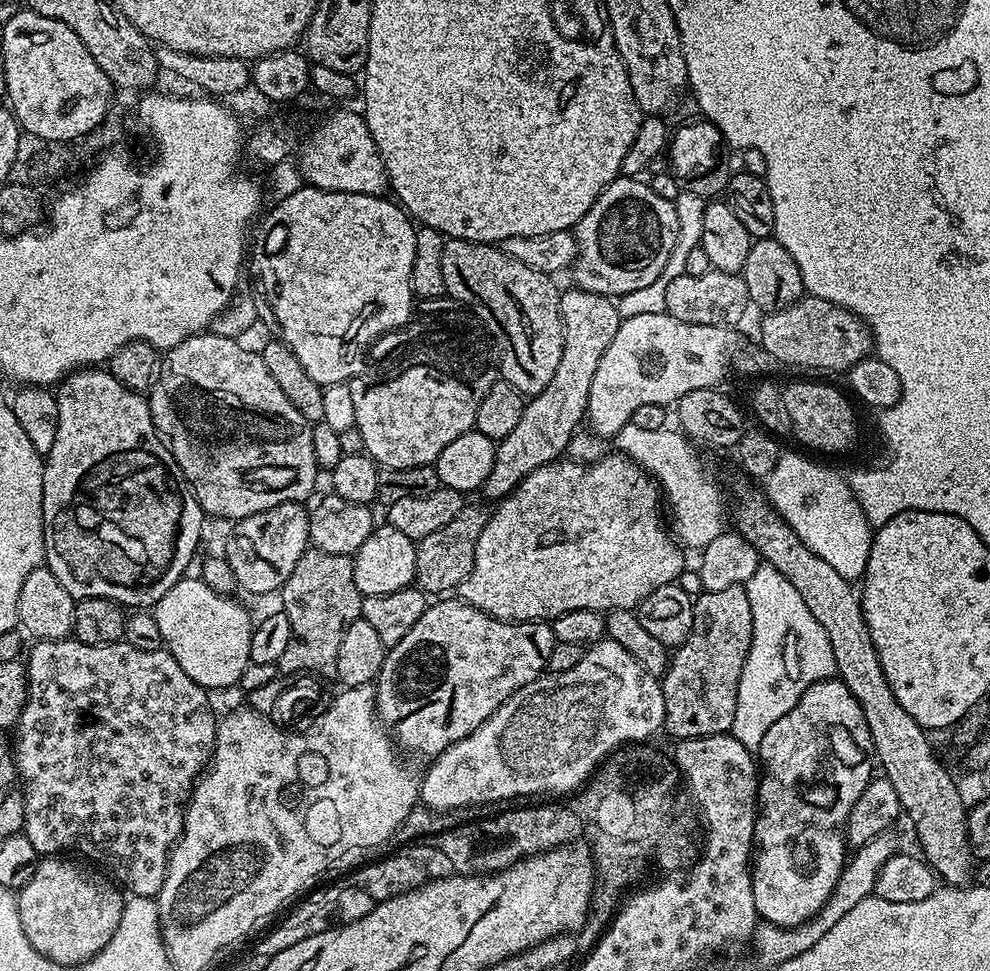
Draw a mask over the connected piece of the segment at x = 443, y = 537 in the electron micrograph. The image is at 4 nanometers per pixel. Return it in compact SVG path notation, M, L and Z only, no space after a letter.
M465 506L442 530L434 530L434 534L426 534L416 544L416 579L415 587L425 594L448 594L451 590L459 589L460 584L470 574L474 566L474 550L478 546L478 534L486 526L489 513L480 508Z

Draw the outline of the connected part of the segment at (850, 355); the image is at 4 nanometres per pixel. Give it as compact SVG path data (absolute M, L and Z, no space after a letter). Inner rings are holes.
M803 295L798 302L777 312L769 312L760 324L759 347L774 354L781 366L821 368L824 372L847 373L873 351L868 325L850 310L817 296Z

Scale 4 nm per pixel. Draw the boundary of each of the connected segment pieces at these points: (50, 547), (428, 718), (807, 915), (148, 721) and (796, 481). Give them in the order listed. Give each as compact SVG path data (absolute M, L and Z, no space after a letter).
M89 366L81 368L79 372L73 372L72 375L64 377L55 389L56 401L58 402L58 435L54 437L54 446L50 446L50 450L46 453L44 460L44 473L42 474L42 518L44 519L44 564L54 574L54 578L58 578L58 582L62 582L62 586L66 586L66 590L73 598L106 598L113 600L115 604L127 606L132 610L144 610L149 606L155 606L162 598L162 594L166 594L166 590L170 590L170 586L174 586L178 581L185 579L188 563L197 555L196 547L200 544L200 531L204 528L204 520L206 514L200 509L200 503L196 501L196 496L192 492L191 486L188 484L187 478L182 474L182 470L178 466L178 462L170 454L170 450L164 441L161 440L159 434L156 433L156 427L152 421L152 411L148 409L148 401L139 391L126 387L118 378L112 376L111 372L100 366Z
M452 598L437 599L440 600L437 604L436 601L429 603L428 609L422 614L422 618L418 618L418 622L414 622L414 630L410 630L410 634L406 634L406 638L402 638L402 642L398 642L393 648L387 649L382 670L374 681L376 685L376 715L380 717L381 724L385 726L396 724L396 732L394 731L395 743L401 749L409 748L410 751L417 752L420 756L428 756L427 758L439 756L451 744L456 744L462 738L469 736L474 730L478 730L478 726L482 726L482 722L486 722L491 718L519 688L541 679L546 672L546 662L550 658L554 646L557 644L556 636L552 632L551 623L495 620L490 614L465 604L459 598L448 599Z
M838 678L819 680L762 738L754 863L754 906L761 921L793 928L818 914L846 863L845 828L868 780L860 780L864 715Z
M69 638L66 640L36 640L33 643L26 656L26 667L28 669L28 697L24 703L24 709L20 715L20 719L14 725L14 759L16 761L16 770L19 779L22 781L22 791L24 794L24 827L22 835L30 838L30 842L34 845L37 857L47 858L57 854L76 854L72 852L81 852L85 856L85 861L91 862L97 869L103 870L125 893L134 896L151 896L156 897L160 893L162 882L166 878L166 870L168 869L168 853L172 851L176 841L180 839L182 830L184 829L184 810L188 806L188 799L192 797L192 789L195 788L197 780L204 775L209 760L212 759L212 751L216 745L216 726L217 717L212 717L212 704L208 701L209 693L198 682L194 682L194 678L190 678L190 674L186 674L186 670L182 670L182 666L178 666L178 662L171 656L167 650L159 652L151 652L150 650L138 650L134 646L123 642L114 644L83 644L81 640Z
M785 451L778 458L774 470L766 478L766 499L794 530L800 541L822 562L830 562L842 578L850 582L861 579L866 570L874 529L862 514L849 481L832 468L807 460L796 452Z

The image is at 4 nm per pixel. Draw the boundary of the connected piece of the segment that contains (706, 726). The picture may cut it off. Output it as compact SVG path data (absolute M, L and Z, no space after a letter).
M726 586L726 590L703 591L695 597L692 609L692 629L679 648L671 653L668 669L662 677L664 689L663 731L676 736L677 741L698 739L701 736L731 733L734 710L738 702L738 678L742 678L742 666L748 657L752 641L754 618L750 614L750 598L747 587Z

